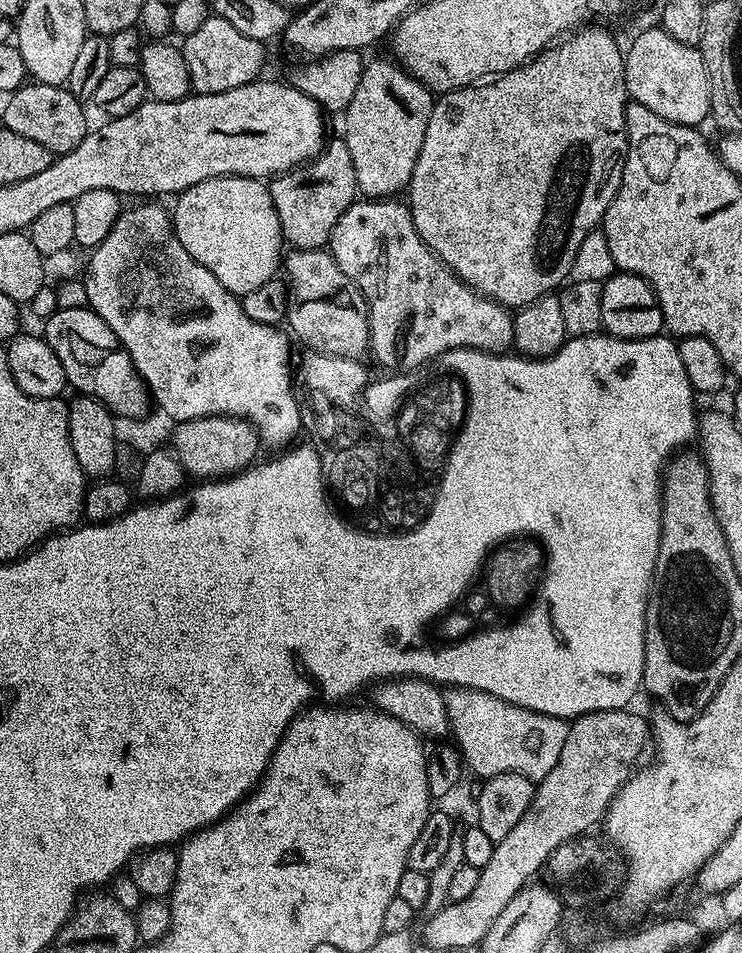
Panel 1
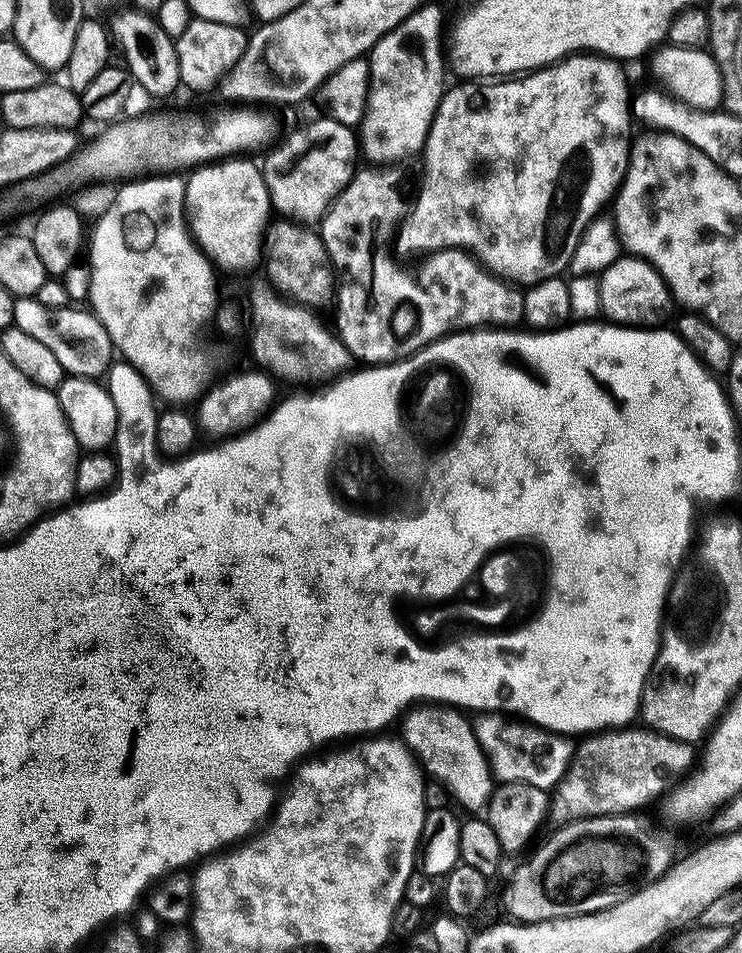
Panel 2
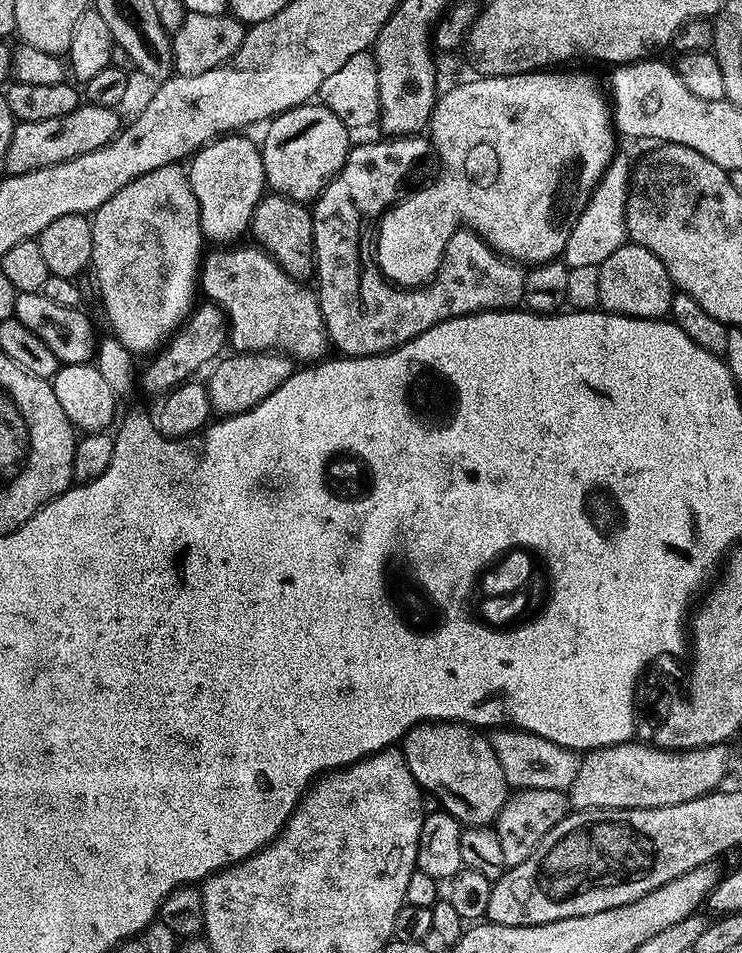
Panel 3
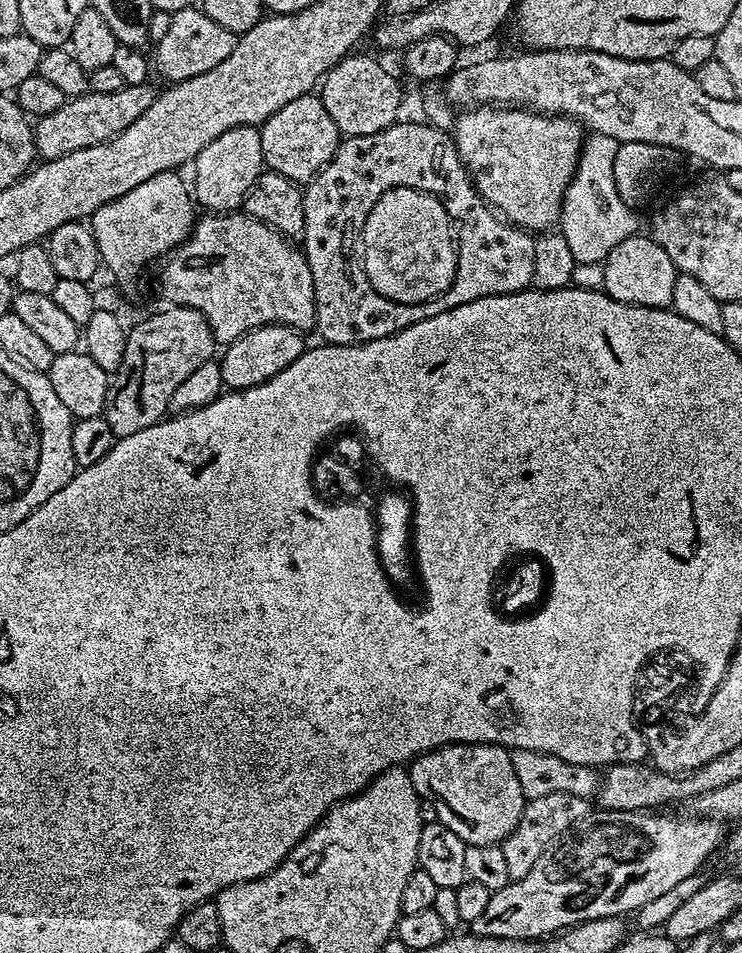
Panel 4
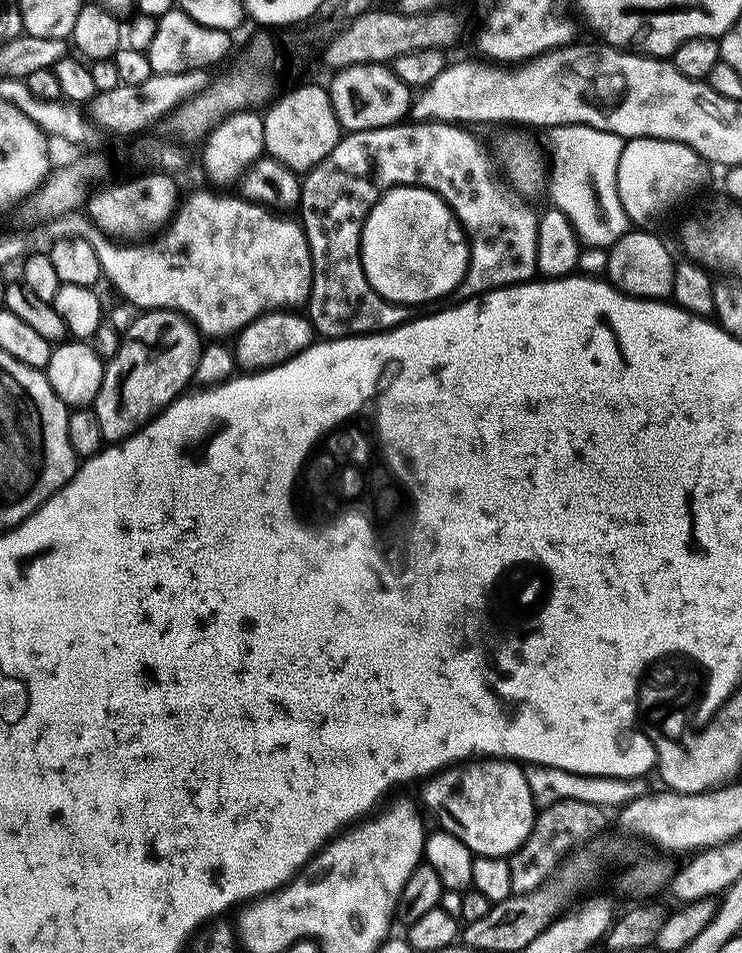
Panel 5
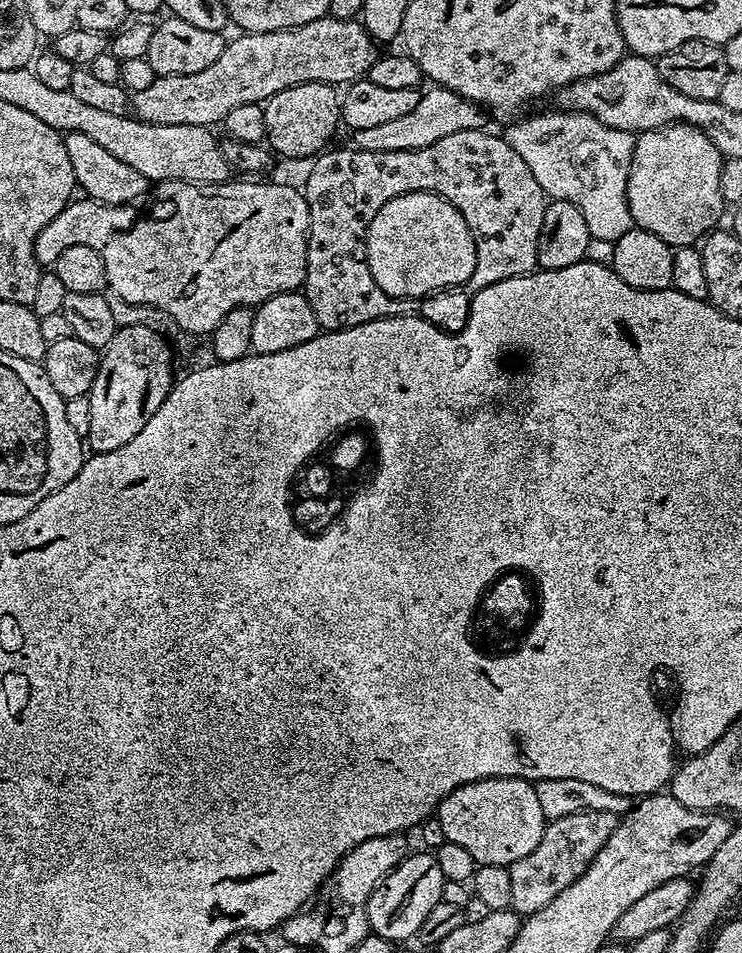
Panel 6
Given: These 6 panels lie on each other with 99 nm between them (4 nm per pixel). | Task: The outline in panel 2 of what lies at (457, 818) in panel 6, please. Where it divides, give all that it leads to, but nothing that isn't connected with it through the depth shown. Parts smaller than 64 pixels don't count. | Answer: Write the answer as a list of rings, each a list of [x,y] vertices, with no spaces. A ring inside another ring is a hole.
[[[424,702],[409,707],[402,716],[402,739],[413,756],[418,758],[423,771],[439,780],[455,799],[457,796],[461,806],[472,811],[469,813],[476,814],[492,796],[494,777],[488,767],[488,759],[480,749],[473,721],[464,716],[467,715],[461,709],[440,702]]]

